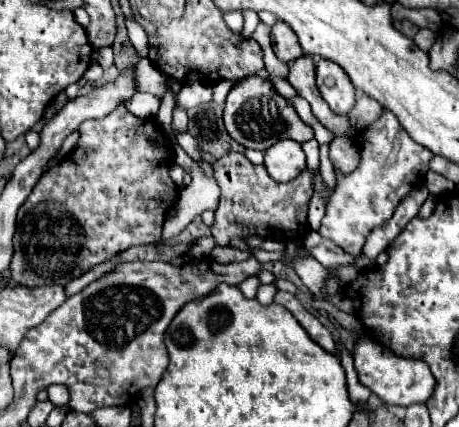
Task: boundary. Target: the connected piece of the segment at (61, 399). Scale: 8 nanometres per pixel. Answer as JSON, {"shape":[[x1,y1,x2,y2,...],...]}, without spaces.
{"shape":[[55,384,55,386,49,386,47,392,49,392,49,400,51,400,55,406,69,404,69,388,65,388,65,386,61,386,61,384]]}

